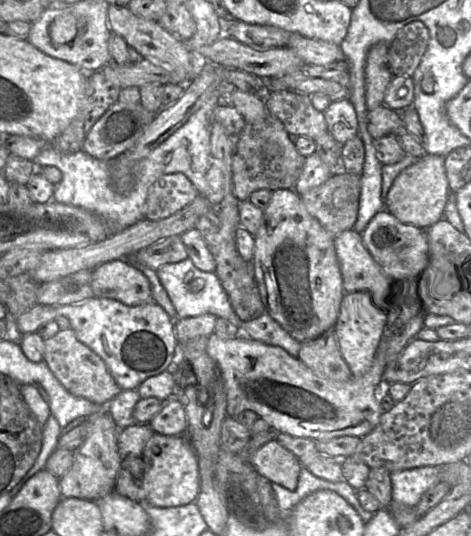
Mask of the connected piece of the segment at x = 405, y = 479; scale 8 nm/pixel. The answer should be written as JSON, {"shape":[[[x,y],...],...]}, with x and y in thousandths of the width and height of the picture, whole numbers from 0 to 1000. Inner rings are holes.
{"shape":[[[902,869],[830,881],[832,935],[883,948],[896,924],[934,899],[934,869]]]}

